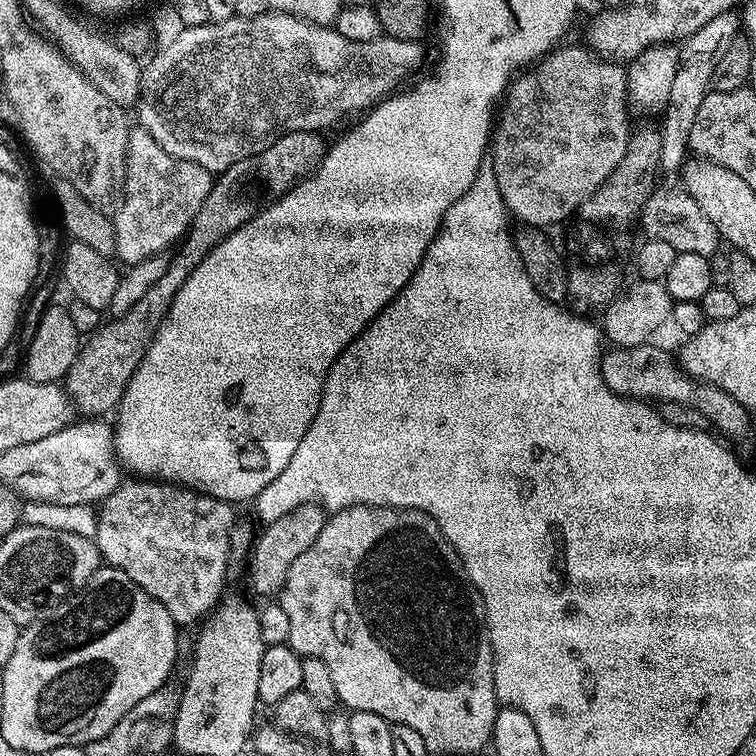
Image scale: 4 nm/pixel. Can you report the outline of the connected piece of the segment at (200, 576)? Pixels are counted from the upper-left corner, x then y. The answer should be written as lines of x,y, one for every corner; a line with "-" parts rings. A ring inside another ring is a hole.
143,478
129,481
129,484
128,481
121,483
99,505
94,537
96,549
105,565
122,570
131,580
138,582
150,598
162,602
177,626
195,625
203,621
225,595
224,575
228,572
233,505
179,484
149,482

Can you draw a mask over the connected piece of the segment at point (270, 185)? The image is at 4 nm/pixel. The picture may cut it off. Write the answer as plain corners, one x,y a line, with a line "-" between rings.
291,132
266,146
266,150
242,162
234,162
230,170
219,173
213,179
210,194
206,194
206,202
202,202
202,210
198,210
191,228
179,245
181,248
178,256
169,259
162,278
154,282
154,286
150,286
148,293
139,302
134,302
130,310
109,319
109,324
108,321
101,323
83,341
74,366
70,366
68,375
62,381
71,407
77,413
80,411
81,417
104,418
119,405
134,370
146,354
156,327
170,310
174,294
178,294
182,282
190,278
194,266
198,266
198,262
202,262
202,258
206,258
206,254
210,254
210,250
214,250
218,242
250,222
250,218
254,218
260,211
261,202
271,202
284,196
295,184
299,184
319,168
326,151
326,140
324,144
322,137
320,132

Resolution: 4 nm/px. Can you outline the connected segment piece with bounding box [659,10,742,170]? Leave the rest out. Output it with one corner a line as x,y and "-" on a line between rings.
734,10
724,11
710,19
701,30
696,30
681,43
677,73
674,74
674,82
670,86
670,102
664,107
662,113
664,128
659,129
662,142
661,169
668,170
668,168
676,167
679,169
685,163
686,155
684,156
684,154
689,153
690,150
694,118
698,118
698,110
702,107
702,98
711,89
713,70
718,66
719,59
730,48
731,42
740,34
741,28
741,15

